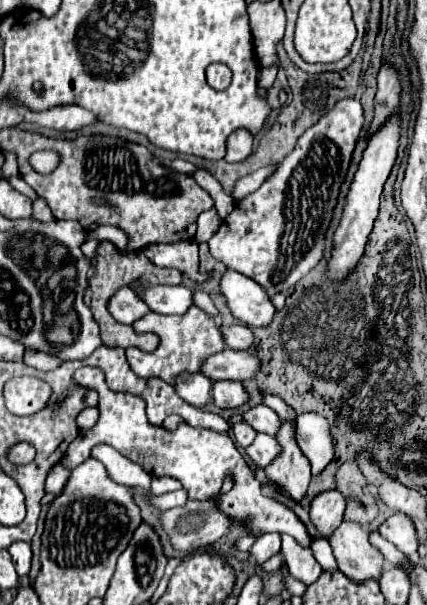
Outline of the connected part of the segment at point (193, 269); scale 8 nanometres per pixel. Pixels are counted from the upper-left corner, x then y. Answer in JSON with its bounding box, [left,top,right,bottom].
[142,242,200,282]

